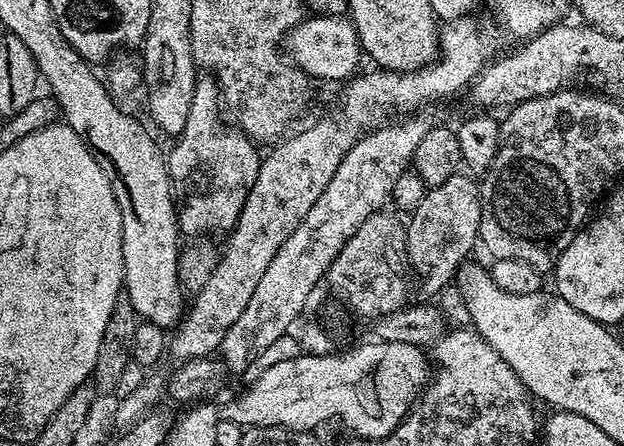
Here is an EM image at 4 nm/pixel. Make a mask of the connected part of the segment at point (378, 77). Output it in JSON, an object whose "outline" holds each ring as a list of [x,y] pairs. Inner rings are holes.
{"outline":[[[469,19],[448,22],[439,33],[437,59],[422,69],[396,73],[377,67],[372,70],[374,73],[362,72],[354,76],[344,86],[346,89],[330,113],[307,126],[302,133],[286,136],[270,148],[273,150],[269,154],[266,152],[262,156],[255,187],[251,187],[251,195],[247,195],[247,203],[228,234],[229,242],[220,250],[211,279],[207,279],[203,291],[192,298],[168,342],[168,352],[174,353],[178,362],[209,357],[220,350],[223,335],[227,335],[231,323],[243,315],[243,307],[251,303],[251,295],[255,295],[255,286],[263,271],[267,271],[279,247],[287,243],[291,231],[303,223],[307,211],[315,207],[315,199],[319,199],[327,183],[331,183],[331,175],[335,175],[339,163],[343,163],[343,155],[355,147],[359,138],[398,115],[420,110],[417,108],[428,101],[449,97],[461,88],[462,92],[485,68],[489,49],[480,27],[471,22]]]}

